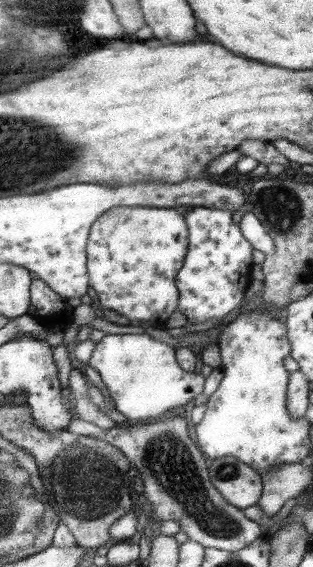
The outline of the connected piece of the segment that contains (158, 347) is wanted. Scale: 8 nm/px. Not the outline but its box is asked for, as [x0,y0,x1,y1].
[88,335,202,419]

